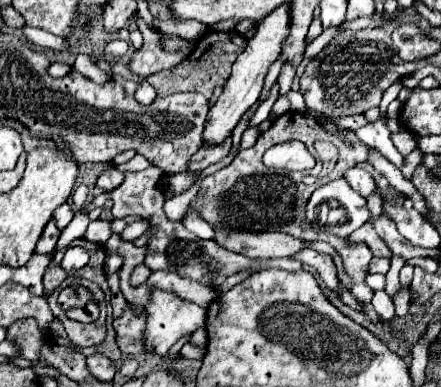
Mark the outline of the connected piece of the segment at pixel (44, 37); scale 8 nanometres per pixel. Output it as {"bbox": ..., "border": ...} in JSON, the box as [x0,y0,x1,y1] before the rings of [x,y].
{"bbox":[21,25,70,51],"border":[[[28,25],[21,28],[25,37],[35,45],[51,48],[56,51],[69,49],[70,44],[62,37]]]}

